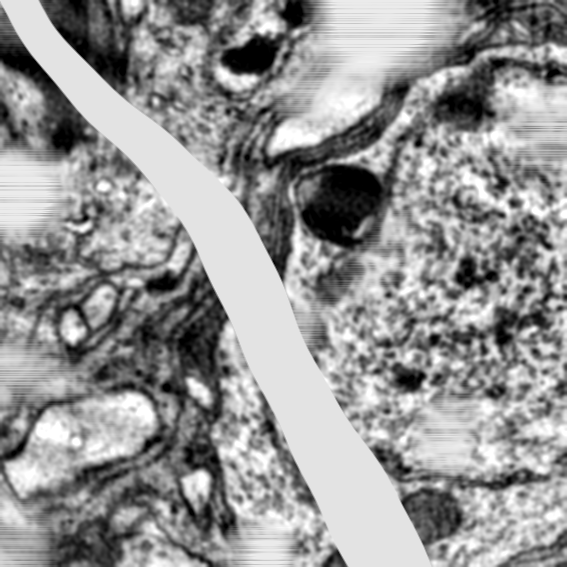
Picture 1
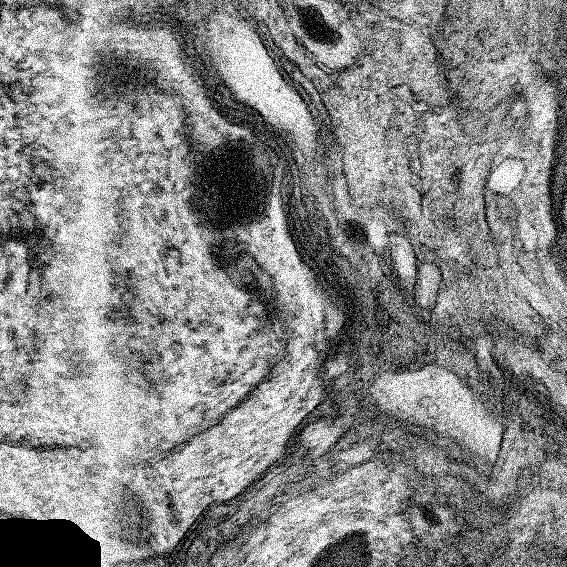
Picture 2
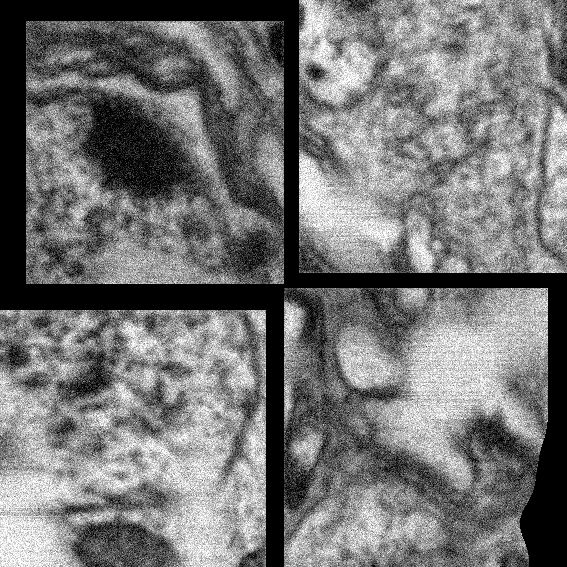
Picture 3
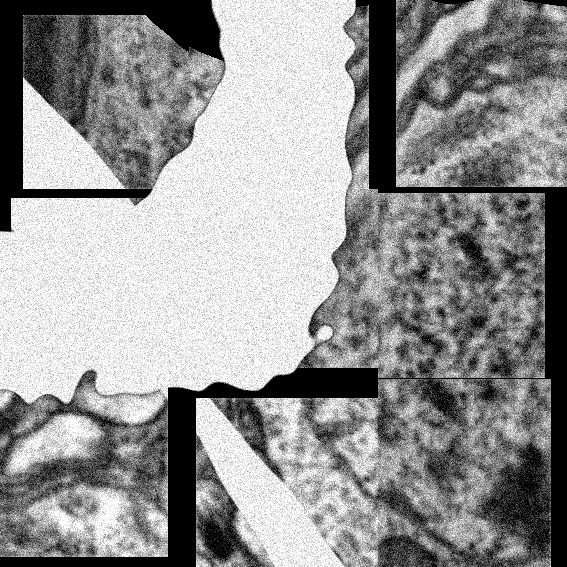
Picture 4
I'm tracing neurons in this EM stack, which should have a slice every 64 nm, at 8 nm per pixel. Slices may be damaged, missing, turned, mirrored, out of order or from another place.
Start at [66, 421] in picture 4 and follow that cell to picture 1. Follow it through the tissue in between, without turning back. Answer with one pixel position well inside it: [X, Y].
[71, 436]

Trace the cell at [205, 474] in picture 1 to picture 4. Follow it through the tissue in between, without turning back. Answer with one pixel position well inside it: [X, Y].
[206, 493]

